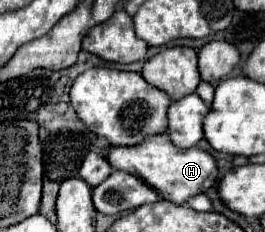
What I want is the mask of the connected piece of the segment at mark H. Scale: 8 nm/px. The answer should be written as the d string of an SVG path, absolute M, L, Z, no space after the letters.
M160 134L158 138L148 138L148 142L144 142L142 146L132 146L132 148L112 146L108 154L108 162L116 170L124 170L134 176L140 176L164 200L170 200L174 204L186 204L192 196L210 190L218 180L218 164L210 152L198 146L182 150L174 146L170 136L166 134Z

